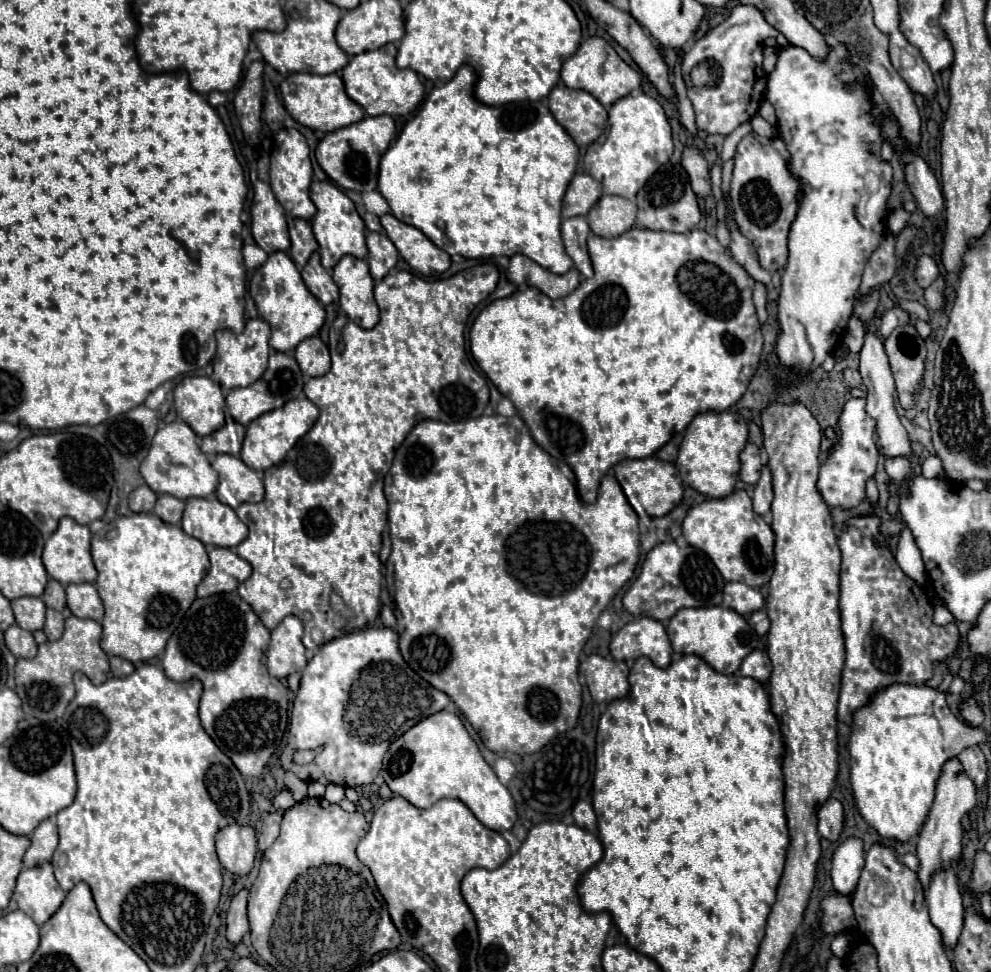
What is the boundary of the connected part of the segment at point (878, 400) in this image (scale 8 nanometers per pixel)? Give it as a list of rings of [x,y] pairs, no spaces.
[[[867,334],[859,358],[861,358],[859,372],[861,372],[861,378],[863,378],[865,386],[867,386],[867,412],[877,422],[877,428],[875,428],[877,440],[875,440],[875,444],[879,448],[879,454],[883,458],[903,456],[903,458],[911,460],[913,458],[913,448],[911,448],[909,434],[907,434],[905,426],[901,424],[899,414],[895,410],[895,382],[893,382],[893,374],[891,374],[891,368],[889,368],[889,362],[887,362],[883,342],[875,334]]]

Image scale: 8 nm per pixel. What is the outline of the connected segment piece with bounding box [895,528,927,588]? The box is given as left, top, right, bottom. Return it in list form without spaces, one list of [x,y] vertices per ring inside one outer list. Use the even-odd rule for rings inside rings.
[[[907,528],[901,532],[895,560],[897,560],[897,564],[901,566],[901,570],[903,570],[911,580],[915,580],[915,582],[917,582],[919,586],[923,586],[923,588],[927,586],[927,572],[925,572],[923,560],[921,560],[921,552],[919,552],[919,548],[917,548],[911,532],[907,532]]]

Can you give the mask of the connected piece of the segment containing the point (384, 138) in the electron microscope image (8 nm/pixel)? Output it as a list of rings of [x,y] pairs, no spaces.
[[[365,116],[361,122],[329,132],[317,146],[315,158],[325,174],[345,190],[371,192],[377,188],[379,160],[395,138],[395,122],[391,116]]]

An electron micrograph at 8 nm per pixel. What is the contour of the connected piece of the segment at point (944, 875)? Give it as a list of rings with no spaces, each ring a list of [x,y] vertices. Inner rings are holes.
[[[953,868],[933,876],[925,894],[931,924],[941,932],[945,948],[955,948],[963,928],[963,900],[959,892],[959,880]]]

